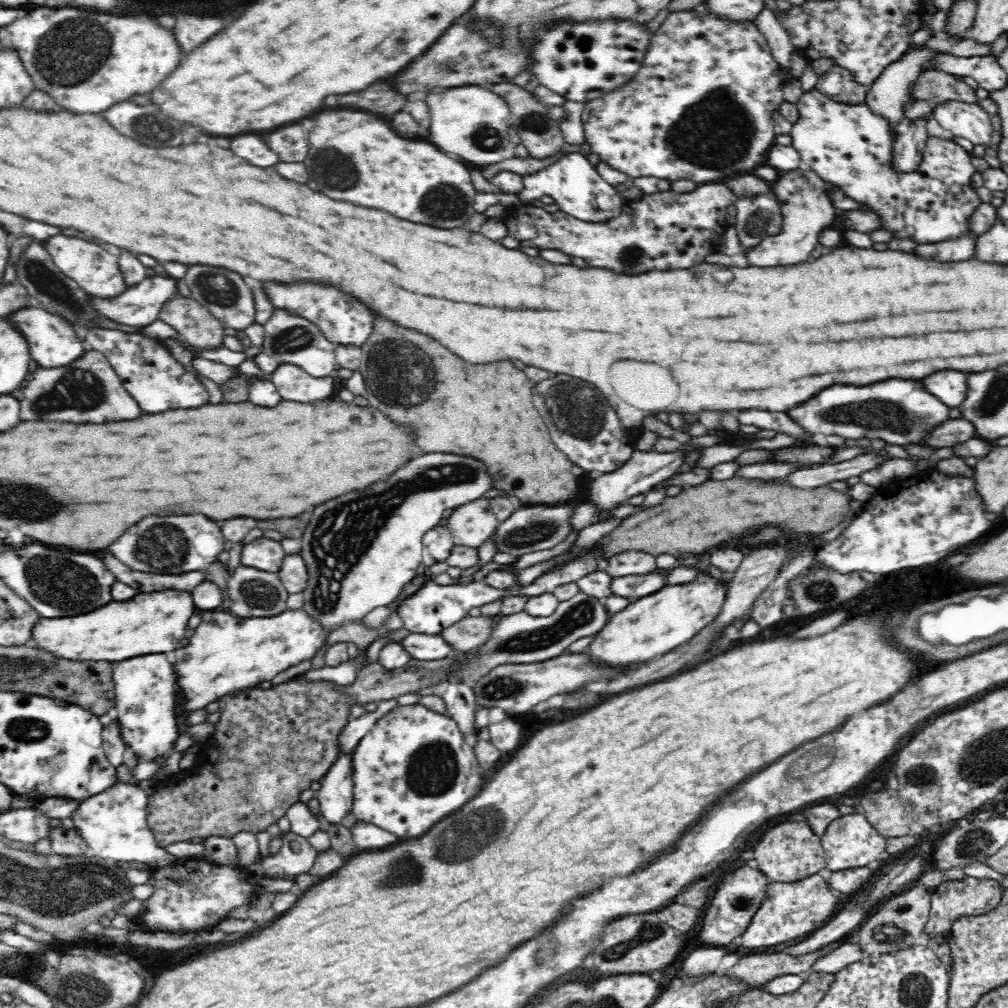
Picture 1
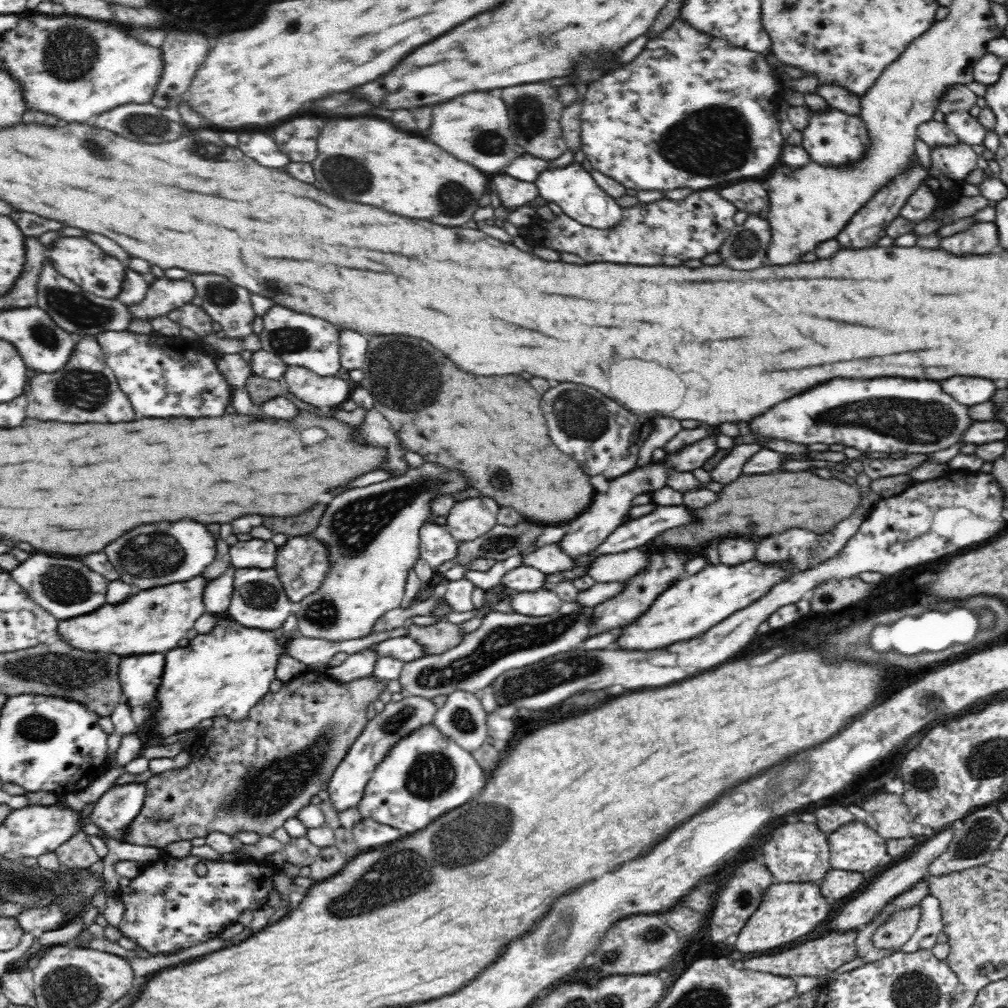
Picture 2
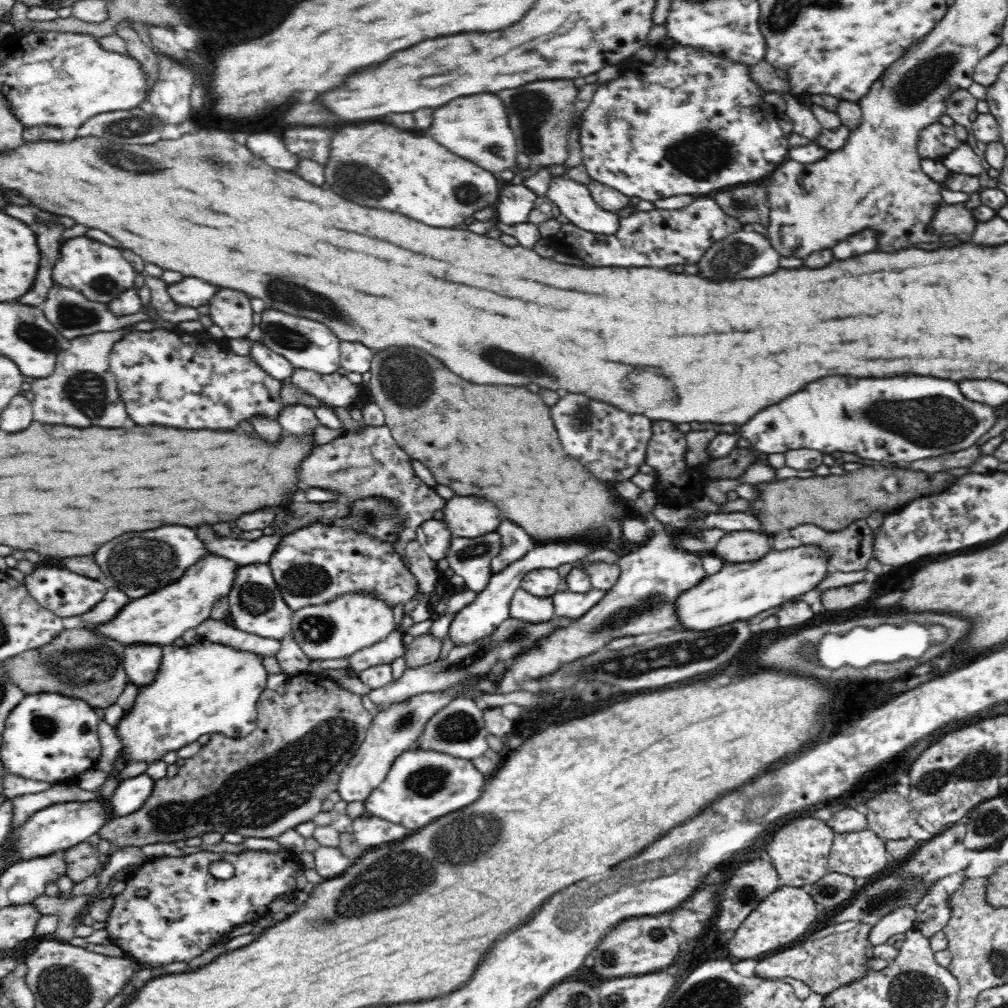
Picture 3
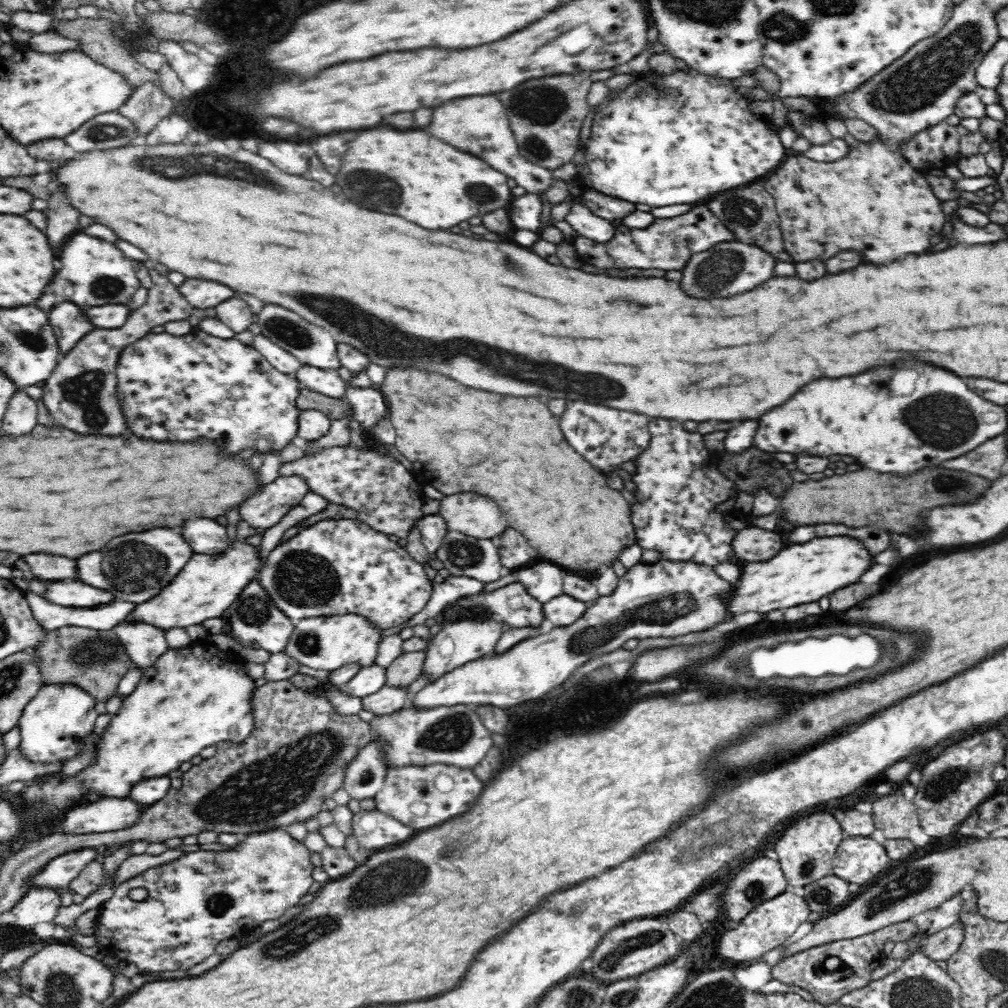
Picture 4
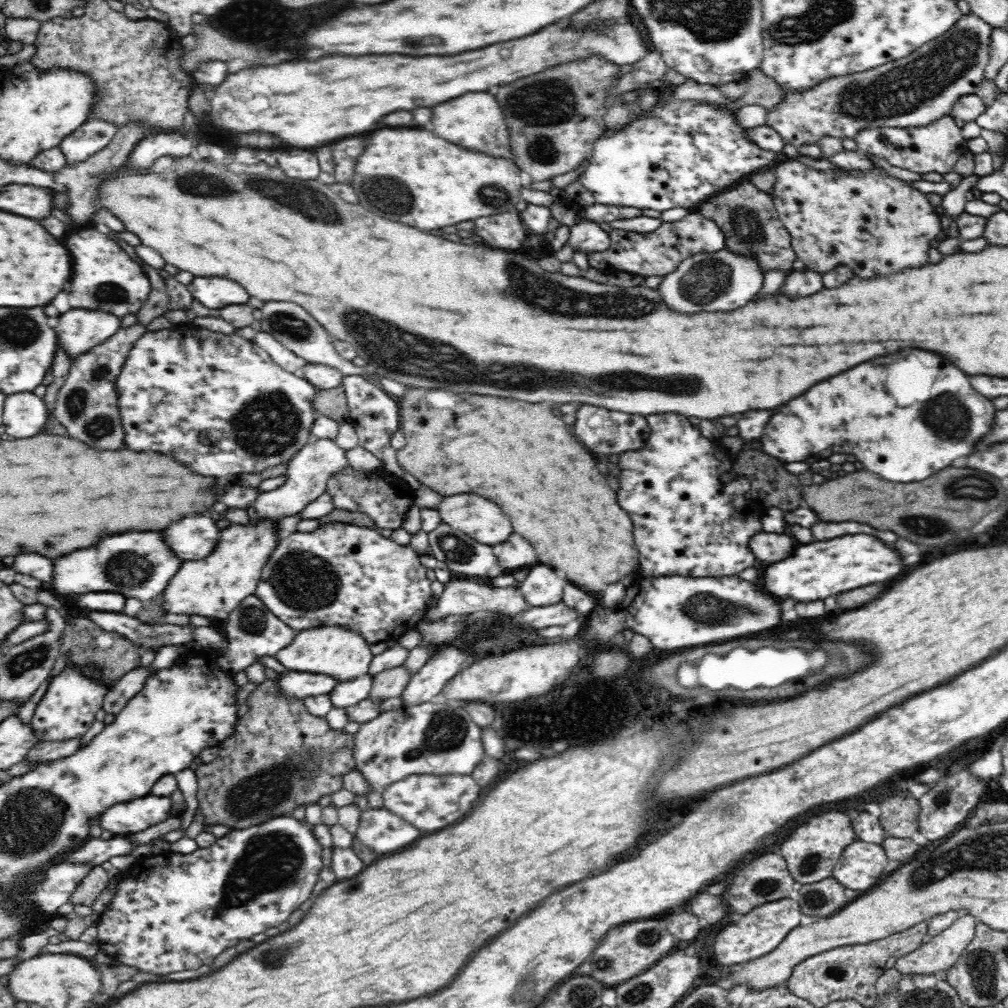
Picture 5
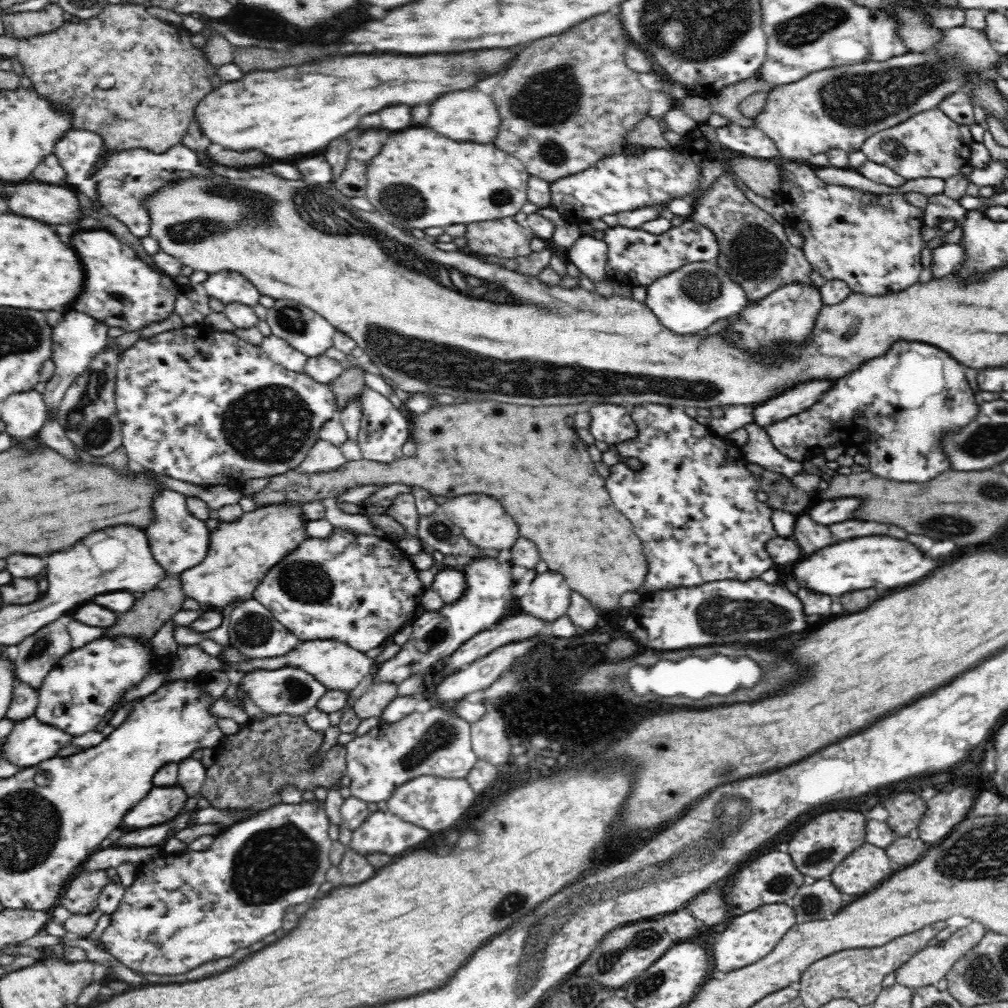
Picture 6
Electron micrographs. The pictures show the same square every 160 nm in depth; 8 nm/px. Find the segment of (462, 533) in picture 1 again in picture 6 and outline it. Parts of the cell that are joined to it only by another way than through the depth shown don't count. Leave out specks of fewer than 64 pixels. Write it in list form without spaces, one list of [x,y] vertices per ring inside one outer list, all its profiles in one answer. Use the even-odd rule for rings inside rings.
[[[474,493],[455,496],[441,505],[440,509],[462,530],[464,537],[473,540],[480,548],[504,550],[512,548],[518,540],[518,524],[514,524],[514,518],[502,508],[502,504],[498,504],[498,500],[490,496]]]

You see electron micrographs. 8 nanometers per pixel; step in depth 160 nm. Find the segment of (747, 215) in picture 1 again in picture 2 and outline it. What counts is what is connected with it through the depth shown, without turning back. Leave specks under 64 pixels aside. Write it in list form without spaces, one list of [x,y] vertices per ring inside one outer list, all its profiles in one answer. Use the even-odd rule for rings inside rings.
[[[748,213],[744,224],[730,231],[719,248],[720,262],[736,270],[752,270],[762,264],[762,252],[770,242],[772,227],[765,213]]]

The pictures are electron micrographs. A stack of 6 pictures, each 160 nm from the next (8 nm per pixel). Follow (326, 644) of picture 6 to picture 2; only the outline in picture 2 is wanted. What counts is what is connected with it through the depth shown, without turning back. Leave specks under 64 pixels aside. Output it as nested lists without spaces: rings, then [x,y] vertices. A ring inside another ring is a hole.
[[[424,462],[422,466],[418,468],[407,468],[401,475],[394,475],[393,477],[384,480],[384,482],[378,482],[378,484],[368,484],[368,486],[362,486],[362,488],[350,488],[346,492],[340,492],[338,496],[334,496],[328,504],[326,504],[326,510],[318,522],[318,528],[312,532],[312,536],[322,544],[323,548],[327,550],[327,573],[323,576],[323,579],[319,582],[318,588],[311,592],[308,596],[305,596],[300,602],[297,602],[293,606],[293,610],[298,615],[297,618],[297,630],[301,636],[314,637],[314,638],[326,638],[333,641],[348,640],[349,638],[364,637],[374,628],[376,620],[383,616],[387,610],[400,606],[402,598],[404,598],[404,590],[406,588],[406,580],[408,580],[408,572],[414,568],[416,560],[421,558],[420,554],[420,531],[426,524],[432,523],[432,504],[438,496],[451,496],[456,498],[456,494],[462,494],[464,490],[470,490],[472,488],[472,482],[468,480],[468,476],[462,472],[462,470],[456,470],[456,468],[447,468],[437,462]]]

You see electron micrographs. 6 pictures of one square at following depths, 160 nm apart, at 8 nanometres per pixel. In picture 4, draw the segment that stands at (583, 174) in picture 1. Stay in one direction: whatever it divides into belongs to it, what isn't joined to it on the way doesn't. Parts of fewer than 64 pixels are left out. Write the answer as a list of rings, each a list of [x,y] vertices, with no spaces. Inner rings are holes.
[[[582,203],[574,204],[565,220],[570,228],[590,240],[612,240],[614,236],[614,226],[604,217],[594,216]]]

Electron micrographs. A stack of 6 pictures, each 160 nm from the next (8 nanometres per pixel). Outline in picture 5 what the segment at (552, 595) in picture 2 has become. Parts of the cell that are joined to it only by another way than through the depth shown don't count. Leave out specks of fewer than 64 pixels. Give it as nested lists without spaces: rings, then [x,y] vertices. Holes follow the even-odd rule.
[[[453,575],[449,581],[443,584],[443,592],[438,599],[436,608],[429,608],[425,618],[429,620],[438,620],[438,618],[458,617],[480,612],[480,610],[496,610],[500,612],[501,618],[510,618],[524,612],[528,609],[526,599],[522,597],[521,592],[516,587],[494,587],[491,585],[480,585],[478,582],[470,581],[463,576]]]

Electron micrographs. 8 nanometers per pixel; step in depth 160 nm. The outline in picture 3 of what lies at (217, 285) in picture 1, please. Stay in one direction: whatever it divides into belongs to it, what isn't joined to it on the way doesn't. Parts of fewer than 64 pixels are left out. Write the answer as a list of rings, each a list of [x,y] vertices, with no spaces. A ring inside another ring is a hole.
[[[218,286],[216,294],[208,300],[208,306],[210,306],[209,317],[222,328],[226,339],[244,340],[244,338],[248,338],[248,332],[250,332],[252,326],[254,326],[254,323],[252,323],[252,312],[254,312],[254,310],[252,310],[252,306],[250,306],[250,298],[248,298],[246,292]]]

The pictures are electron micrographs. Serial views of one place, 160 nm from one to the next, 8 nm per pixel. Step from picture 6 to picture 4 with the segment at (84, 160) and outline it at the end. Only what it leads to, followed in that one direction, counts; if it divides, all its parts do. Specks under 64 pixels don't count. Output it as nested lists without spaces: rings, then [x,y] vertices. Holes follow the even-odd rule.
[[[112,111],[94,116],[63,139],[76,152],[90,152],[96,148],[122,147],[136,136],[137,128],[132,120],[118,111]]]

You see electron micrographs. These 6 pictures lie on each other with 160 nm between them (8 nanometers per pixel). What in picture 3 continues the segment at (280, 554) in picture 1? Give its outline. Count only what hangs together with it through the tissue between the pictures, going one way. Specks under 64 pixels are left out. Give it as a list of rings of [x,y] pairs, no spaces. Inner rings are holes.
[[[202,530],[202,540],[210,544],[208,549],[216,552],[218,556],[228,558],[237,566],[248,566],[248,564],[268,564],[276,545],[282,537],[262,536],[255,540],[232,538],[212,538],[208,532]]]

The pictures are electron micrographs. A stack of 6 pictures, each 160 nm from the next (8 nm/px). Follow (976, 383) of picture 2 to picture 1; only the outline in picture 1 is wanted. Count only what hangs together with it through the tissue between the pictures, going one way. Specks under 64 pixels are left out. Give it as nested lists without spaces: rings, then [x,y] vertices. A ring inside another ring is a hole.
[[[938,370],[930,376],[922,378],[920,384],[932,397],[936,397],[942,405],[948,409],[957,408],[960,402],[966,398],[966,374],[962,372],[950,372],[950,370]]]

